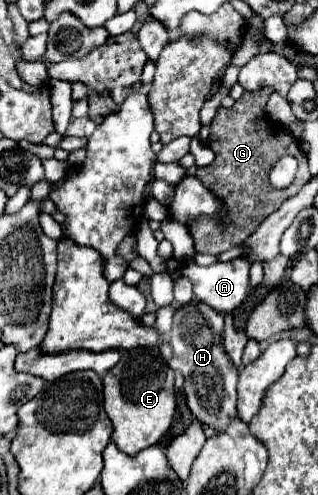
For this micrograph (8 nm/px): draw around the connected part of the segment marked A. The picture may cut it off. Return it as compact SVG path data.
M244 258L216 262L212 266L190 262L184 266L184 276L192 280L194 294L200 302L218 314L230 314L240 308L248 296L248 270L250 262Z

